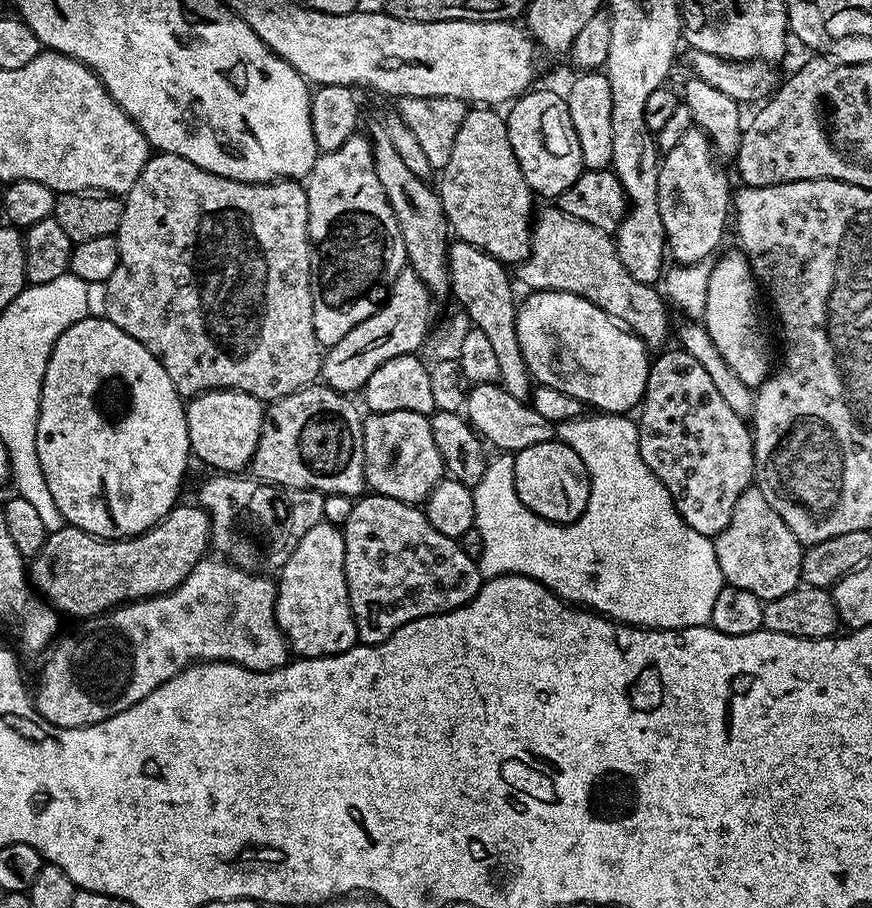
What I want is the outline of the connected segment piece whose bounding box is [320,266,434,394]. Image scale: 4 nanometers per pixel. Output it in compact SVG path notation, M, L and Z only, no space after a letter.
M404 267L398 278L394 278L387 301L381 304L380 309L370 314L366 322L358 322L358 326L354 326L354 330L350 330L350 334L346 334L342 342L331 345L323 353L320 362L323 383L336 392L359 393L370 374L374 374L374 370L378 370L382 362L419 353L425 347L433 327L432 303L434 297L428 291L426 282L422 282L422 278L418 278L412 268Z

